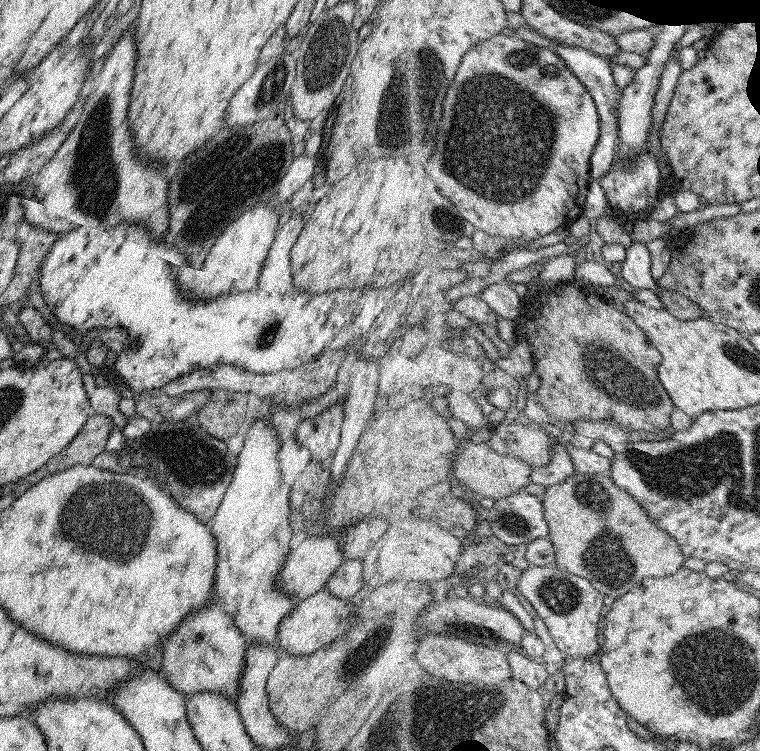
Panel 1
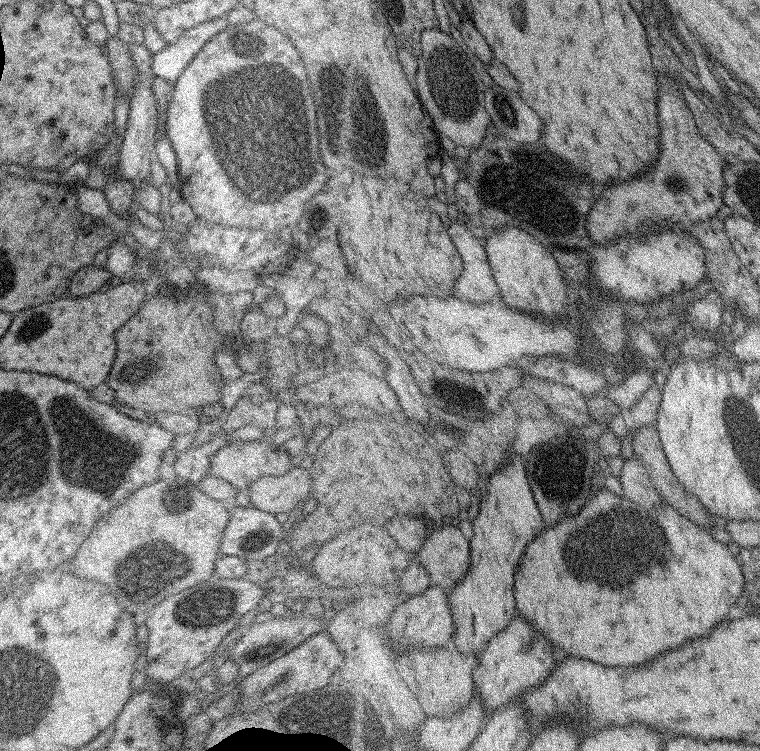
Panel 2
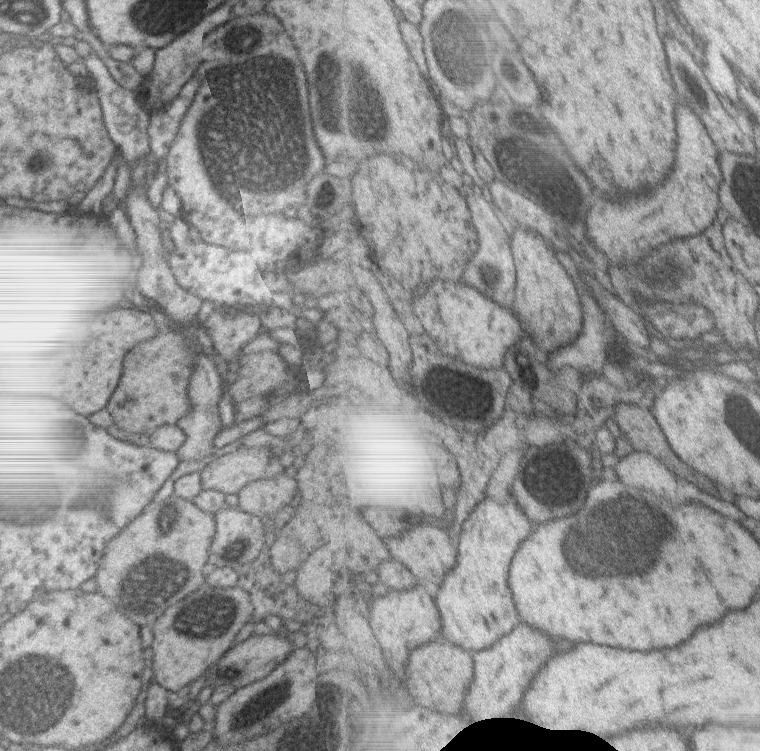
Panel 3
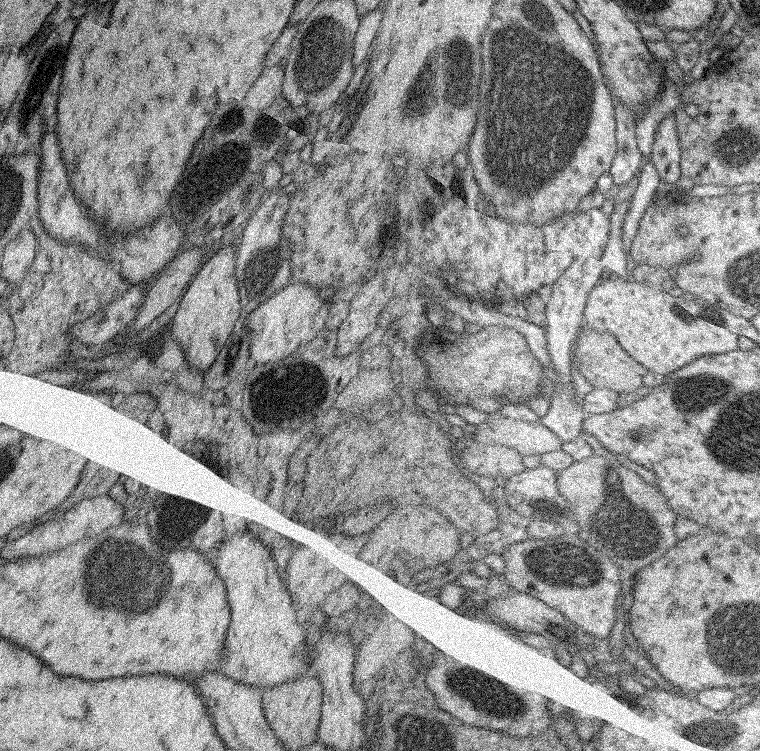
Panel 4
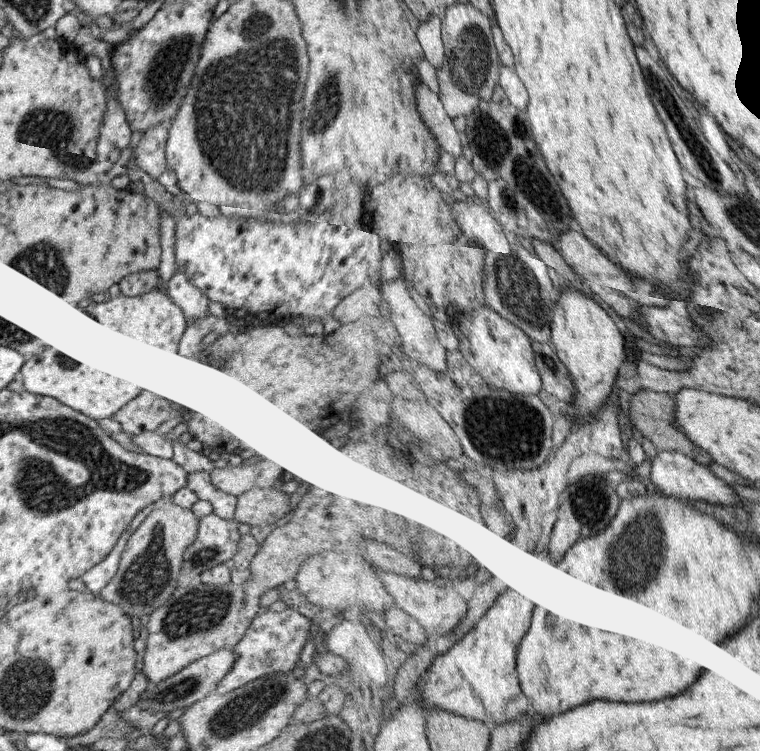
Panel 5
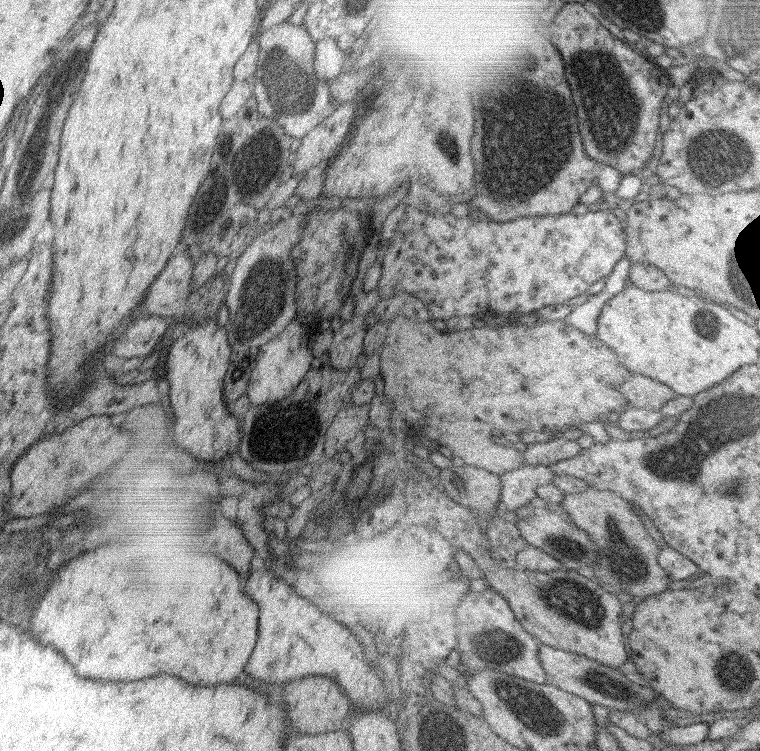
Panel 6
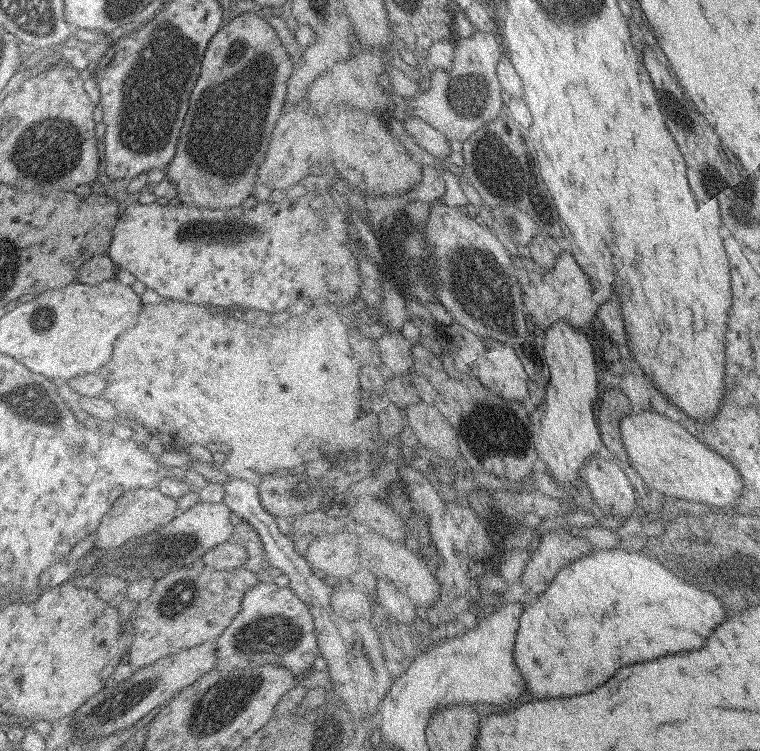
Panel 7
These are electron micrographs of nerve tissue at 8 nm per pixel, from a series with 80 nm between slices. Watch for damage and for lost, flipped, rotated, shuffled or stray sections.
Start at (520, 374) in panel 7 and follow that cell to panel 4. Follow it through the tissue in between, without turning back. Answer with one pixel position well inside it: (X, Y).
(279, 325)

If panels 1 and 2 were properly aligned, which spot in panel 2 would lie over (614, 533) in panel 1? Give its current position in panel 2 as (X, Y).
(150, 537)

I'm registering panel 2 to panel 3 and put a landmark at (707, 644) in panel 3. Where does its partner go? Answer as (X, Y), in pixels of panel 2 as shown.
(673, 665)

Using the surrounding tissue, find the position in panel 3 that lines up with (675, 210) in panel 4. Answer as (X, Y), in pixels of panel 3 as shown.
(90, 224)

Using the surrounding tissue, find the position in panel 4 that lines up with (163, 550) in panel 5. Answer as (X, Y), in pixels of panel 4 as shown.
(610, 501)

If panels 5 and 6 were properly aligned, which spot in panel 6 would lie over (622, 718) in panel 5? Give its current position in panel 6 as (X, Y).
(147, 692)

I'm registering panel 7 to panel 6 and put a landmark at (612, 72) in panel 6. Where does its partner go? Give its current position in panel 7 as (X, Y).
(159, 60)

